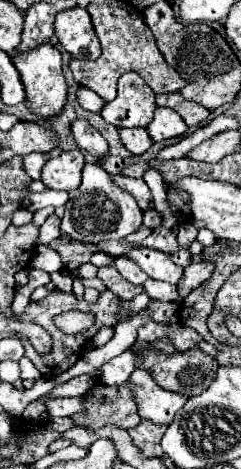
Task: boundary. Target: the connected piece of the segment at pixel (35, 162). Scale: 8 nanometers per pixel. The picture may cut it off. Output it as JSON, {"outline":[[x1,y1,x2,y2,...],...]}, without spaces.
{"outline":[[43,153,27,155,27,157,23,159,23,163,25,163,25,171,27,171,33,179,39,179,39,177,41,177,41,167,43,167,45,161,47,161,47,159,45,159]]}

